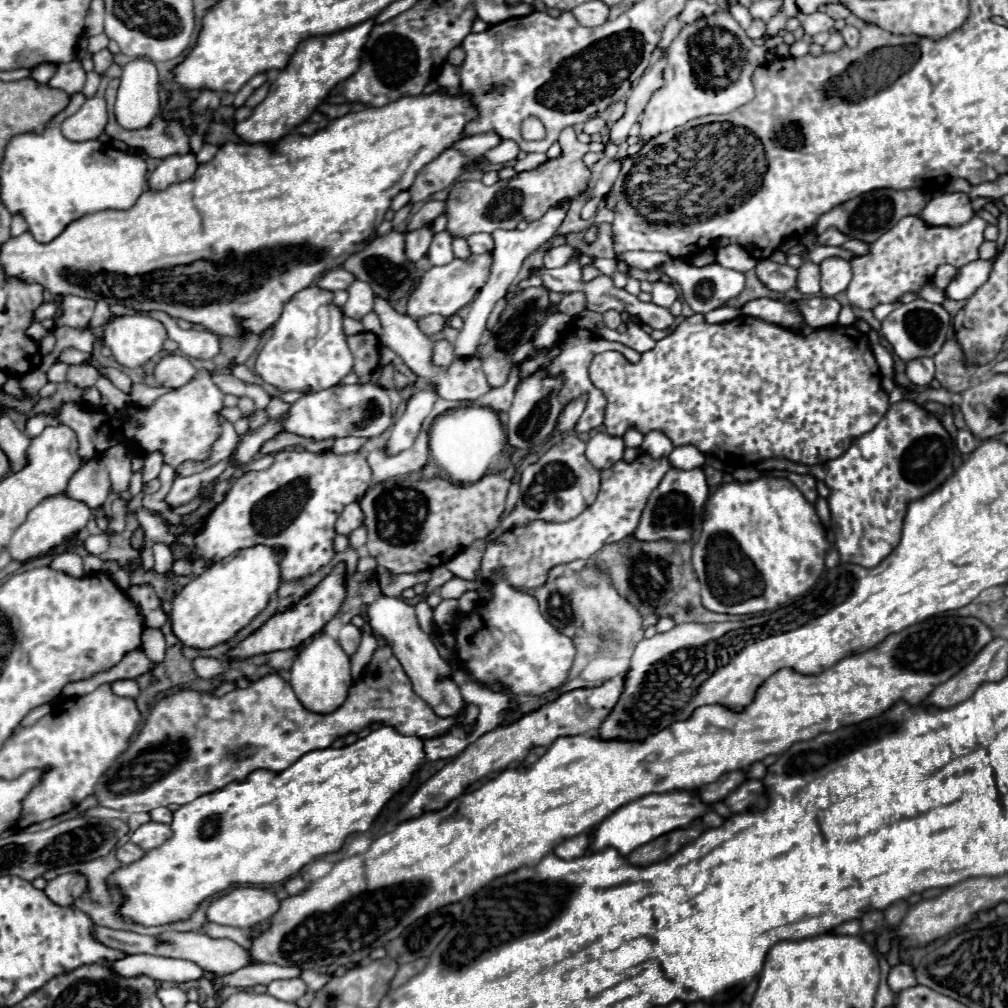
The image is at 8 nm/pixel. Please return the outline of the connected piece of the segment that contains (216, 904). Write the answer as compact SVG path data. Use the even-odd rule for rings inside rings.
M234 888L228 894L210 902L206 918L214 924L252 928L268 920L278 910L278 898L262 888Z

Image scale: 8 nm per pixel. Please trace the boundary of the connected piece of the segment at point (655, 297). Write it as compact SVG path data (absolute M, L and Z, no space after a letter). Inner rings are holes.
M654 282L654 290L652 290L652 302L664 308L670 308L672 302L678 300L678 290L672 284L666 282Z

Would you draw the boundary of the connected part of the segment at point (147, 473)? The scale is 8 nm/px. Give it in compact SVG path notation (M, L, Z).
M160 452L148 454L148 456L146 456L144 470L142 470L142 482L150 482L150 480L158 478L160 468L162 468L162 454L160 454Z

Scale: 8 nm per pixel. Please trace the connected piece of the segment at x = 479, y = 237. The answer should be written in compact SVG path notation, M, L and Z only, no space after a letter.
M472 234L466 238L472 254L484 254L484 252L492 252L494 250L494 242L490 234Z

